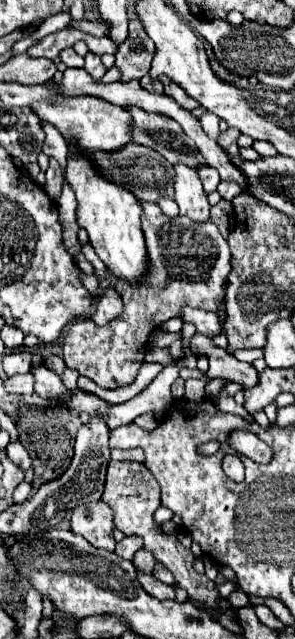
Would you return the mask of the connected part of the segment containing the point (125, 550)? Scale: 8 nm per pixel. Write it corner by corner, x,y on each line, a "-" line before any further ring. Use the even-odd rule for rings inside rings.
125,536
121,542
117,542
117,548
115,548
115,554
119,558
125,558
125,560
133,560
135,552
141,550
143,546
143,540
139,540
137,536

